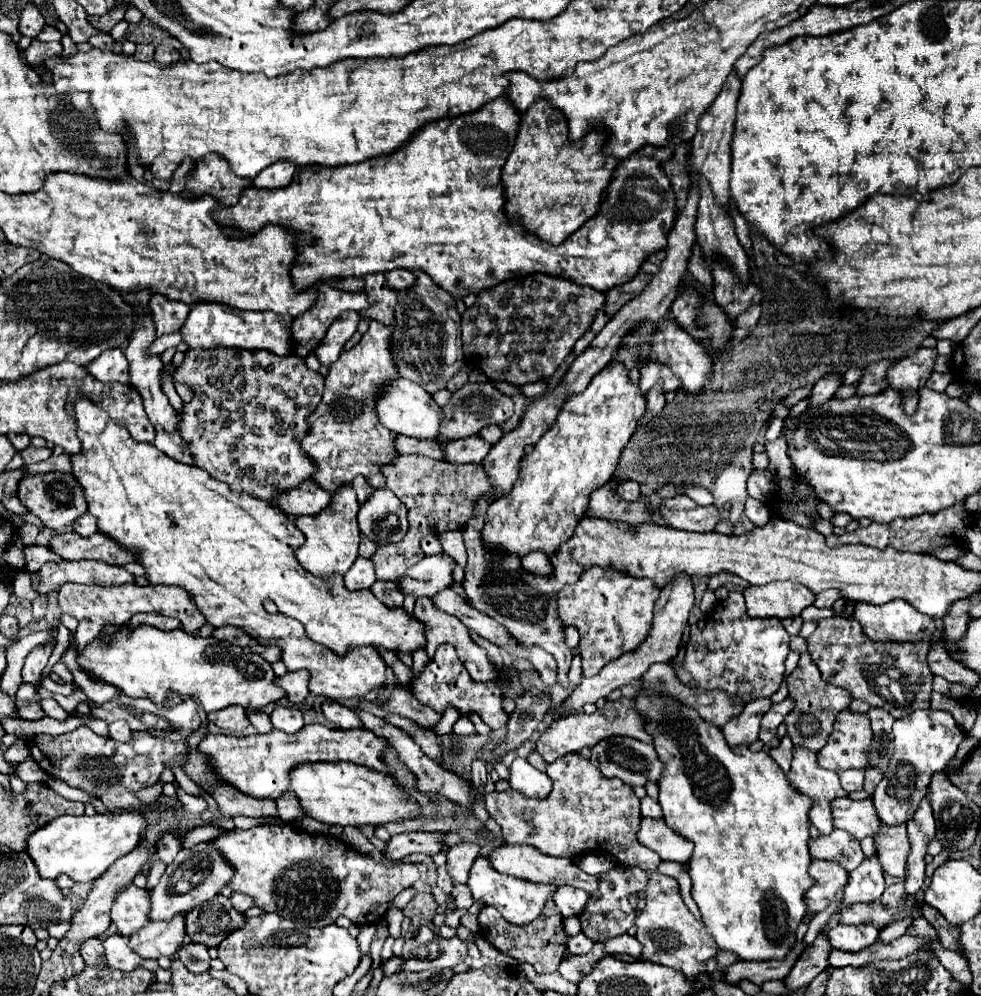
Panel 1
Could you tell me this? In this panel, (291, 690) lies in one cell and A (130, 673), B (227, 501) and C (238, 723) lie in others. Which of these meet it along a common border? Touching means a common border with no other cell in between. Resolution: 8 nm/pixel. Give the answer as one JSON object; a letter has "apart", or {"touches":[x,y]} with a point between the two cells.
{"A":{"touches":[279,686]},"B":{"touches":[308,676]},"C":"apart"}

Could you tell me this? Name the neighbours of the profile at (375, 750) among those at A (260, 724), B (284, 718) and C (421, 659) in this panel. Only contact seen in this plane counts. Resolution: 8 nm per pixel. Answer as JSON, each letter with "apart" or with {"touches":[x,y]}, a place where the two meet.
{"A":{"touches":[264,732]},"B":{"touches":[288,733]},"C":"apart"}

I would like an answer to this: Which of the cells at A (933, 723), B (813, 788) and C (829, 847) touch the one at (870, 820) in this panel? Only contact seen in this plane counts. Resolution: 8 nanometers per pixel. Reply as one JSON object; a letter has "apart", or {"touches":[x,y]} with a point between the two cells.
{"A":{"touches":[875,809]},"B":{"touches":[831,809]},"C":{"touches":[848,833]}}

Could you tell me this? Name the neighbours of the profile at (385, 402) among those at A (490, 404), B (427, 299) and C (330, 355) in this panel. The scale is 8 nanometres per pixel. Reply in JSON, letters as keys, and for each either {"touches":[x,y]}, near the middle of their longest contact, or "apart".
{"A":{"touches":[439,423]},"B":{"touches":[416,383]},"C":"apart"}

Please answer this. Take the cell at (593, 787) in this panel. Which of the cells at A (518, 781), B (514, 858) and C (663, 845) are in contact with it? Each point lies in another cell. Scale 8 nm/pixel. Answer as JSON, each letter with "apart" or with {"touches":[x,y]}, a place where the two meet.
{"A":{"touches":[532,797]},"B":{"touches":[541,851]},"C":{"touches":[643,844]}}

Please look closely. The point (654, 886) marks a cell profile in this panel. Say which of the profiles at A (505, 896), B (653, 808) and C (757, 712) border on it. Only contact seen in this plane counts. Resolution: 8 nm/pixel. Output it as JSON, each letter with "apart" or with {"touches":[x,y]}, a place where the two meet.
{"A":"apart","B":"apart","C":"apart"}

